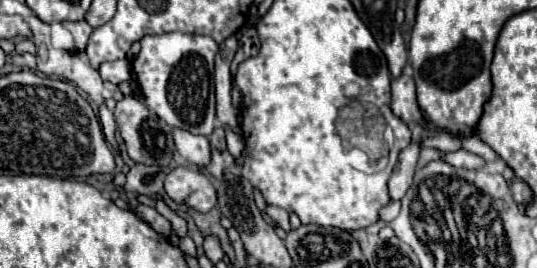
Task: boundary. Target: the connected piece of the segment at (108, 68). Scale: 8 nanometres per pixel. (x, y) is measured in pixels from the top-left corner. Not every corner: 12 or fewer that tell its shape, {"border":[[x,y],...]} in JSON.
{"border":[[126,59],[102,63],[100,77],[114,85],[132,79]]}

